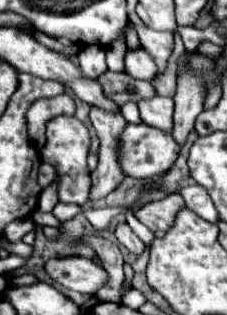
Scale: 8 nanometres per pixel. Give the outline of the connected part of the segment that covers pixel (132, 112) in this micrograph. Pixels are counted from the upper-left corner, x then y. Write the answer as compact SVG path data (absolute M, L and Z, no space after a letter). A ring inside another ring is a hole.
M129 102L123 105L121 112L128 123L139 124L142 122L139 116L138 106L135 102Z

